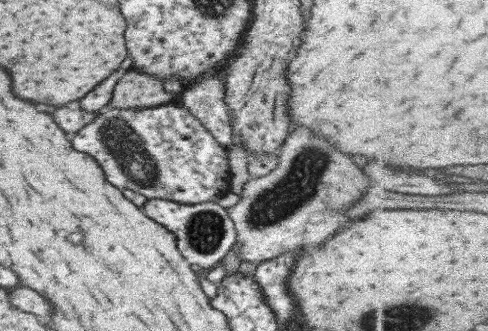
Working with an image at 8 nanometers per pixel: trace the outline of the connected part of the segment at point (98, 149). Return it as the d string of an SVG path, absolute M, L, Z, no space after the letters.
M171 103L151 108L129 108L128 110L119 110L118 108L110 108L105 112L100 112L96 117L91 119L89 124L83 125L78 131L74 132L70 139L72 147L76 151L82 151L90 157L94 157L94 161L100 165L100 169L104 171L104 177L110 185L118 187L118 189L130 189L147 199L167 199L176 203L185 203L186 205L194 205L207 201L213 201L216 198L224 196L229 191L229 166L226 152L220 144L216 143L213 135L208 133L208 130L196 119L187 109L176 107Z

